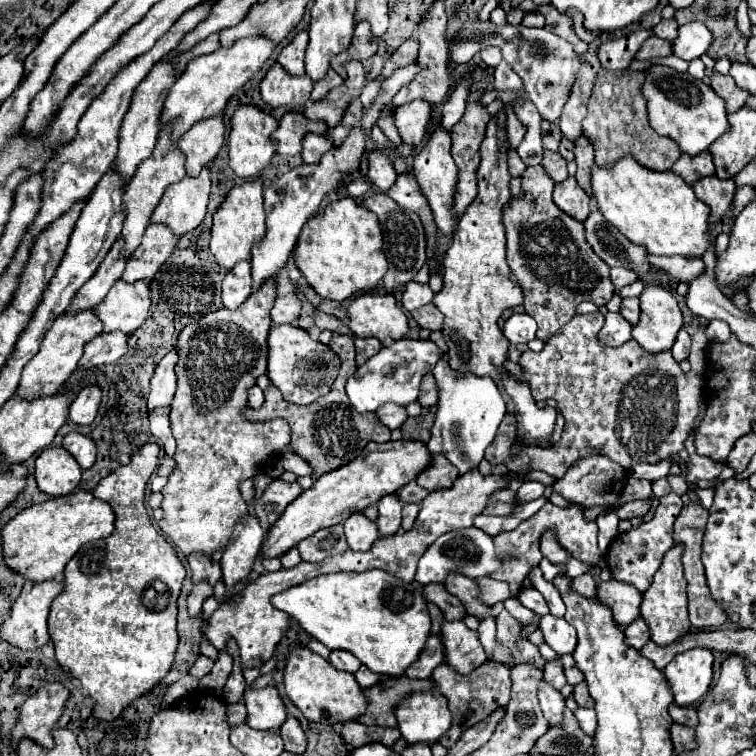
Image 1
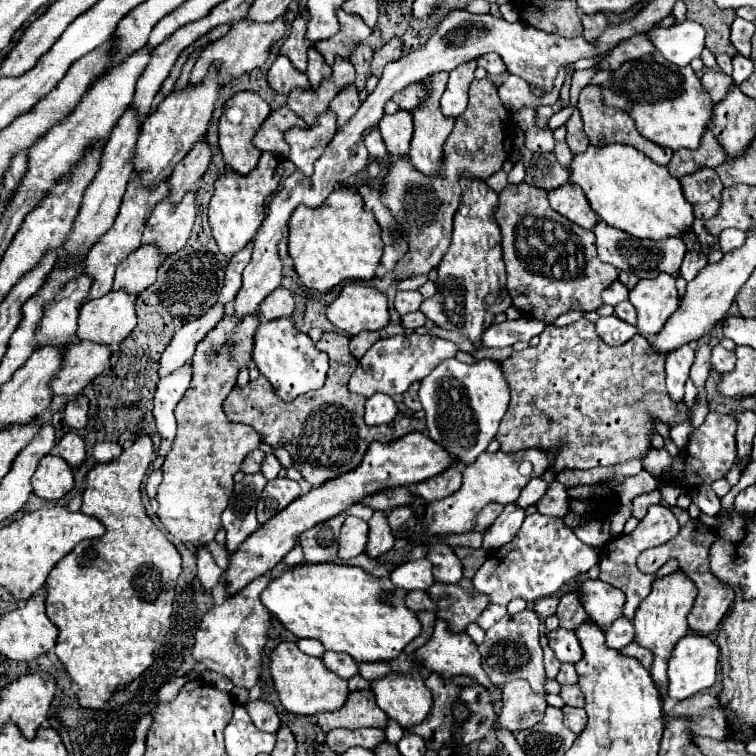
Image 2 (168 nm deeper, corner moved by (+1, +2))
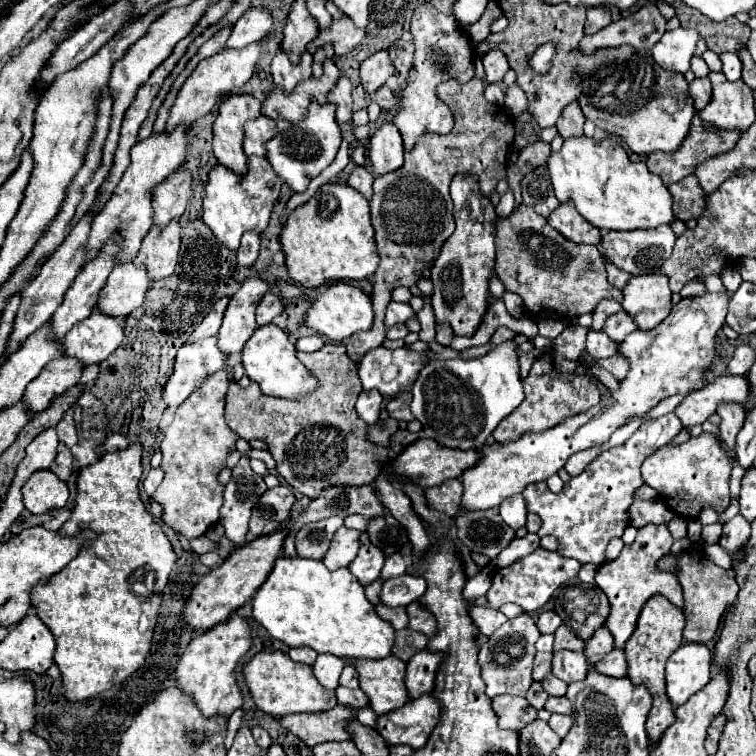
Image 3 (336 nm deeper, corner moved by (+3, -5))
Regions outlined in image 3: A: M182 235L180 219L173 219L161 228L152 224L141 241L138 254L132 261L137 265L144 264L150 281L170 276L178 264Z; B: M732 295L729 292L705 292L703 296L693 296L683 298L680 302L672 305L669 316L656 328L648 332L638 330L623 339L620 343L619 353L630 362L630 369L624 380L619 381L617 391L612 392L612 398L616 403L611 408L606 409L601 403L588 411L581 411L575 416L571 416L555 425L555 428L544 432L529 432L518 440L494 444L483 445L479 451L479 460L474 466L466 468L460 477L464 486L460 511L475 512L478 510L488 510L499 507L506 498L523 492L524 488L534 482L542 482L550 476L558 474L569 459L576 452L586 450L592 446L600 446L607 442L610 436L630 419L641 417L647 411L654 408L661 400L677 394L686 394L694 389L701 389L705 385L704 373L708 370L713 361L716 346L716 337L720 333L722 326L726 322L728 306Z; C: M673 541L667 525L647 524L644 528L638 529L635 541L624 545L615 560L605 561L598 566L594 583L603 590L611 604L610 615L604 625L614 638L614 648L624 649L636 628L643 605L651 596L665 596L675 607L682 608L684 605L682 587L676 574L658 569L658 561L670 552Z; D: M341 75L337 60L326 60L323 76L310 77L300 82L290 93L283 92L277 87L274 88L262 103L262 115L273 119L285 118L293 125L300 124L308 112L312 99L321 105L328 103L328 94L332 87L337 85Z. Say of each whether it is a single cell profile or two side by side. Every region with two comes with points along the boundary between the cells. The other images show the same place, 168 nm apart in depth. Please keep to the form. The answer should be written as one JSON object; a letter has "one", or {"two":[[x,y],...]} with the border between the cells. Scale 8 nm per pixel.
{"A":"one","B":"one","C":"one","D":"one"}

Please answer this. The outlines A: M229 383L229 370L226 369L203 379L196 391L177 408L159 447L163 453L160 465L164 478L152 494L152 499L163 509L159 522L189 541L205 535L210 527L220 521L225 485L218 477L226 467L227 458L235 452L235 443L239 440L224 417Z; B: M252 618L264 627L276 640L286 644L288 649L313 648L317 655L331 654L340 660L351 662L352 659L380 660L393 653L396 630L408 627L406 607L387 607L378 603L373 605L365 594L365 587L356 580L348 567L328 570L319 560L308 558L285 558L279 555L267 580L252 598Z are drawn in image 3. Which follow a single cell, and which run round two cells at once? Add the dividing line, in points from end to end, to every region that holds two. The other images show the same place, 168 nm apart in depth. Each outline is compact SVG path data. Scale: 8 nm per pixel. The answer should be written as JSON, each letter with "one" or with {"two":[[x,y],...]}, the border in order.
{"A":"one","B":{"two":[[375,605],[376,613],[382,619],[385,619],[395,631]]}}

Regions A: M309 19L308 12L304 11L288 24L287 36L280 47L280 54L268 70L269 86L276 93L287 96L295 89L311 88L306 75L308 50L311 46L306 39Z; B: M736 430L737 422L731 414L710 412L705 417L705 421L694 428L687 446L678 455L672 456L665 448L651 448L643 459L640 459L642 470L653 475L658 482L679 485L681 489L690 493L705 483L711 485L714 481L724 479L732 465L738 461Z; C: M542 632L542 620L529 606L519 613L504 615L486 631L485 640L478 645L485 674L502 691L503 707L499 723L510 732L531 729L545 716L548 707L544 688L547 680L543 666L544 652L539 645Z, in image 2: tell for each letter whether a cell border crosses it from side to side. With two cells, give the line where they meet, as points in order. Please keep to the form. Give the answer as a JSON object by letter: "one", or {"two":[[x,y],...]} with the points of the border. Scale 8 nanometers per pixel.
{"A":{"two":[[280,54],[286,56],[299,70],[305,72]]},"B":"one","C":{"two":[[500,688],[511,679],[521,678],[526,680],[535,691],[544,696]]}}

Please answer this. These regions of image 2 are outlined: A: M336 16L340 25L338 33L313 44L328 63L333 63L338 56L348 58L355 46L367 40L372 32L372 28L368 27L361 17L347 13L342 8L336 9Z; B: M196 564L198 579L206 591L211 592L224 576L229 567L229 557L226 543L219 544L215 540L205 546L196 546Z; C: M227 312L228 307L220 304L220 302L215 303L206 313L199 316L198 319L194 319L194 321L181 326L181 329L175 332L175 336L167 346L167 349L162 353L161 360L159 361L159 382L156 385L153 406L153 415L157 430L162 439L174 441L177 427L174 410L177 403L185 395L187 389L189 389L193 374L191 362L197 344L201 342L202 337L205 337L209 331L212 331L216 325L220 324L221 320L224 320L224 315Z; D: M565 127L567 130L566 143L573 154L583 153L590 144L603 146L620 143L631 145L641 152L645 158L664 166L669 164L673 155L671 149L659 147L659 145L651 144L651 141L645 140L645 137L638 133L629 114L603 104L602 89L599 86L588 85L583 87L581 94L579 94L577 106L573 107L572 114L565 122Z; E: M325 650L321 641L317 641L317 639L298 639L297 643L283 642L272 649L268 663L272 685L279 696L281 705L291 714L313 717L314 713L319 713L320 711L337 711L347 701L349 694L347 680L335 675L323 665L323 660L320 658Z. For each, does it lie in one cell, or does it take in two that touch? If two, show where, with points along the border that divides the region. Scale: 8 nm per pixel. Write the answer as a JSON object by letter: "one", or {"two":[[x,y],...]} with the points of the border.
{"A":"one","B":{"two":[[206,546],[212,555],[212,560],[223,572]]},"C":{"two":[[190,363],[186,362],[159,378]]},"D":{"two":[[576,106],[580,113],[584,132],[590,143]]},"E":{"two":[[297,643],[301,651],[319,658]]}}

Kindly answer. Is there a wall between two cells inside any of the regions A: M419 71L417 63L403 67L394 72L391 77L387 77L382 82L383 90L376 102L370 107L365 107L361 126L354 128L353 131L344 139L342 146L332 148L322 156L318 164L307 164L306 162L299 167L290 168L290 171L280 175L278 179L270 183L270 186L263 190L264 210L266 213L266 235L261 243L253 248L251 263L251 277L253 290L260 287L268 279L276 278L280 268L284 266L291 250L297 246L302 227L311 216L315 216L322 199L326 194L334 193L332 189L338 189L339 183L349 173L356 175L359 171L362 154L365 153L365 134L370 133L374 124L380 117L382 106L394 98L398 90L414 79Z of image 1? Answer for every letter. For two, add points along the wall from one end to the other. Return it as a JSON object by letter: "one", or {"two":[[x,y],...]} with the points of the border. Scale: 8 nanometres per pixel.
{"A":"one"}

